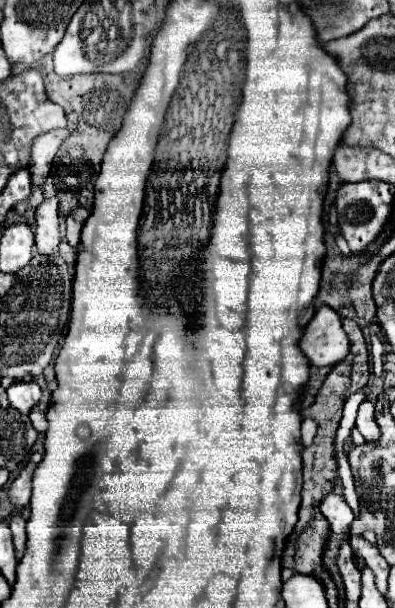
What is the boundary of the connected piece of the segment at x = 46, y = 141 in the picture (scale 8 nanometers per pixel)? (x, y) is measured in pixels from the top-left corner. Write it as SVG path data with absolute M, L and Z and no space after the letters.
M63 128L63 130L51 130L33 140L31 162L29 162L29 170L33 172L33 184L39 186L45 182L45 178L49 176L53 158L67 136L69 136L69 130Z

